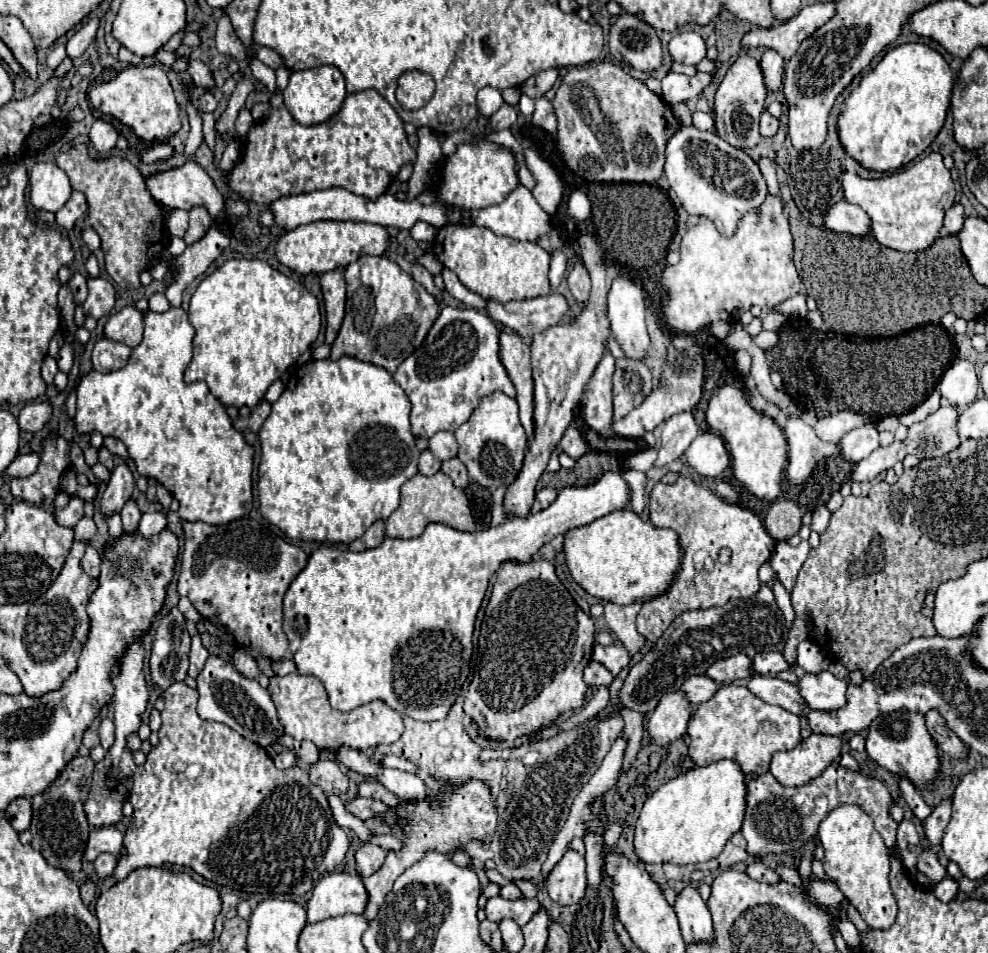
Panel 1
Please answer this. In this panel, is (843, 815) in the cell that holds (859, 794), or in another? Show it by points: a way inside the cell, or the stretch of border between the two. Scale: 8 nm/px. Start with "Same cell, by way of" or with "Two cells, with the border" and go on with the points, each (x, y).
Two cells, with the border (818, 844), (819, 838), (817, 833), (820, 822), (834, 808), (842, 804), (856, 804), (856, 806), (860, 806), (872, 818), (876, 830), (880, 833)

